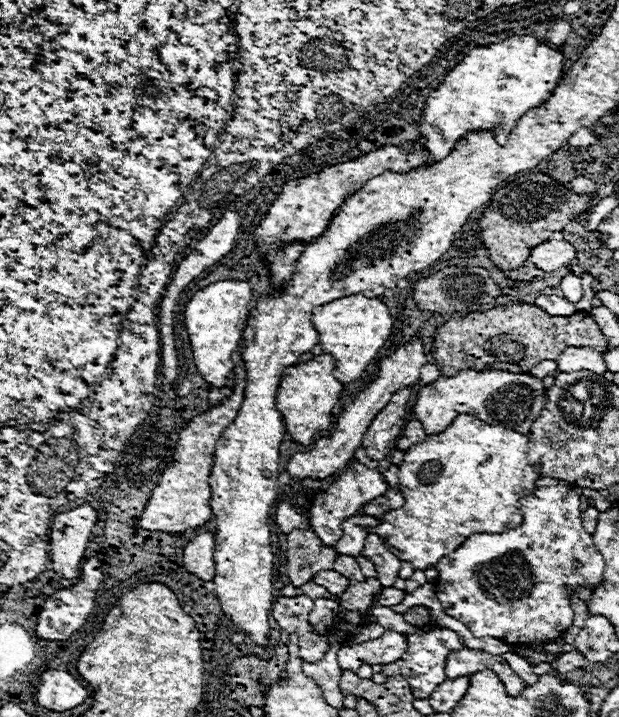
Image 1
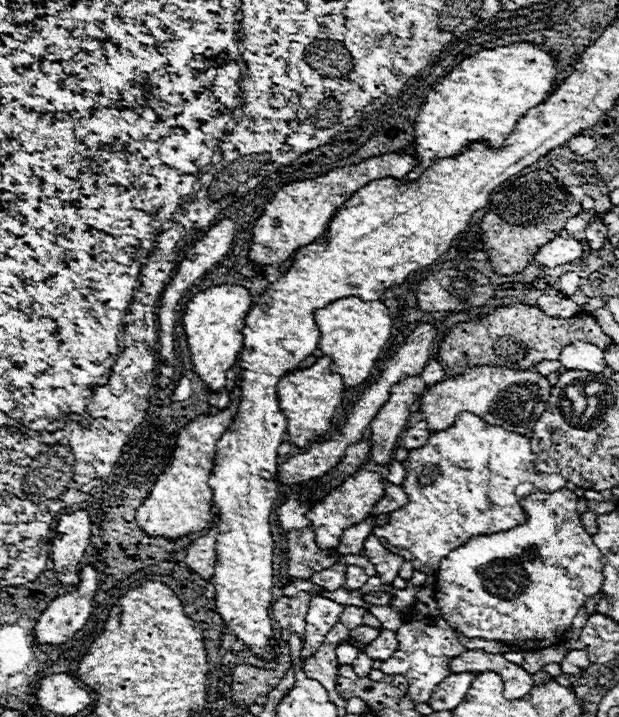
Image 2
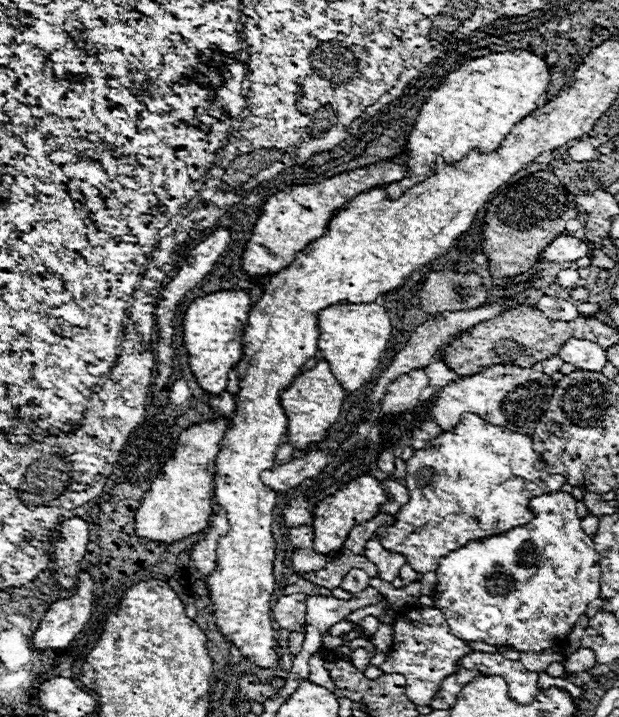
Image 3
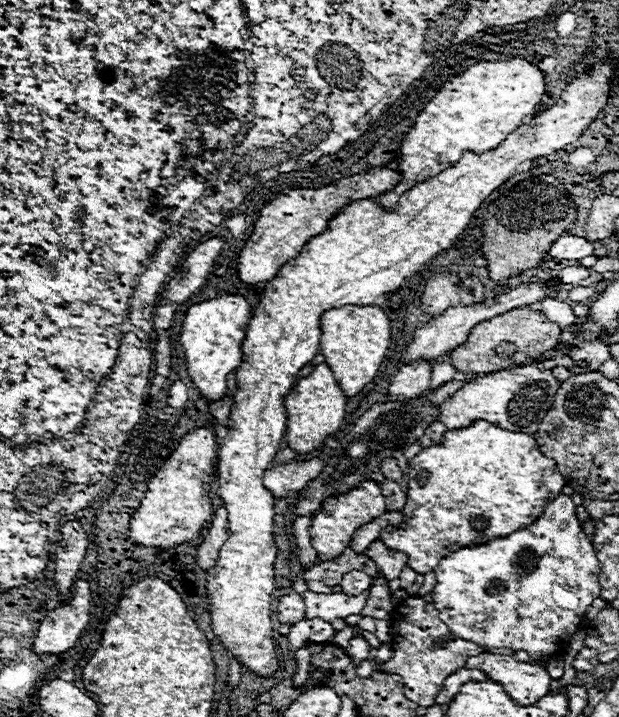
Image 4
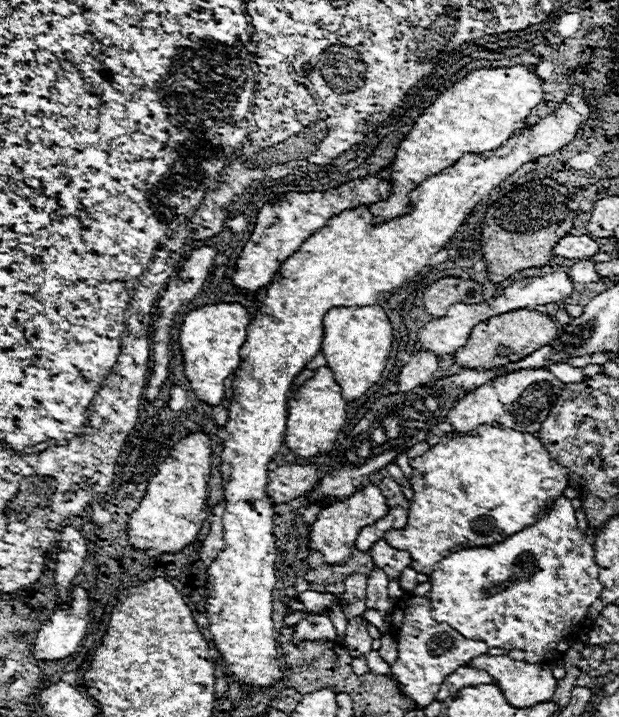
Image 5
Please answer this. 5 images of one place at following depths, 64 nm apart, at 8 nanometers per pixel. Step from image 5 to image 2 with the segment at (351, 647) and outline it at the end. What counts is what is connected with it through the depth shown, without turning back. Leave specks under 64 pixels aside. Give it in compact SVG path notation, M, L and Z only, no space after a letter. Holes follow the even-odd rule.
M358 652L358 658L354 660L354 664L352 664L352 668L354 668L354 672L358 674L358 676L368 676L368 672L370 672L370 666L372 664L372 660L364 654L364 652Z

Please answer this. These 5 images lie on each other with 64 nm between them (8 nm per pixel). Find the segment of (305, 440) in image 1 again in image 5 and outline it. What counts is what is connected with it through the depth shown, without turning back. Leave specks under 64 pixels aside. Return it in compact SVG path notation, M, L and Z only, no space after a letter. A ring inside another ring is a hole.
M328 366L316 370L316 374L306 380L288 400L288 426L286 426L286 446L302 458L316 454L328 454L334 448L336 436L346 424L346 402L340 394L340 386Z

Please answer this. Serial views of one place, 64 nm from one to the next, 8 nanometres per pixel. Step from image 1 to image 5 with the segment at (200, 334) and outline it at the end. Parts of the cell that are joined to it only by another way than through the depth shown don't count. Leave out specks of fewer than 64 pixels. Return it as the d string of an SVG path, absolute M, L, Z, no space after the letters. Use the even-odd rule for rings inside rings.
M238 302L230 304L208 304L204 308L192 310L180 330L180 346L184 360L184 374L190 388L198 400L208 406L218 406L224 400L224 380L234 374L240 366L240 348L246 342L246 330L250 324L250 314Z

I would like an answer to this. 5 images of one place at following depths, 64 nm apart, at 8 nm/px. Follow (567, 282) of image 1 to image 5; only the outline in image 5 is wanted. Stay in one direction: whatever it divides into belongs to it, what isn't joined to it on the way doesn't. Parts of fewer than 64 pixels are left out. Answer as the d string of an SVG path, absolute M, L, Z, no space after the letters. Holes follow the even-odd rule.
M584 258L582 262L574 264L568 272L570 276L578 282L578 284L588 284L588 282L600 282L600 276L596 272L596 262L592 262L590 258Z

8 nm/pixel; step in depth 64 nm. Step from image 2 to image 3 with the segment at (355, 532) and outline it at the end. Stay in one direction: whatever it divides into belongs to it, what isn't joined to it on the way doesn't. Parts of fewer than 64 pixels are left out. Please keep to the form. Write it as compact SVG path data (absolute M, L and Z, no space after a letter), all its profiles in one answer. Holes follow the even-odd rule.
M382 512L382 514L374 516L372 520L354 526L354 528L350 530L350 536L348 536L344 548L348 548L348 550L354 552L354 554L362 554L366 542L368 542L372 536L376 536L376 530L378 530L380 526L390 526L390 524L394 524L394 520L396 520L396 518L394 518L392 514L384 514L384 512Z

